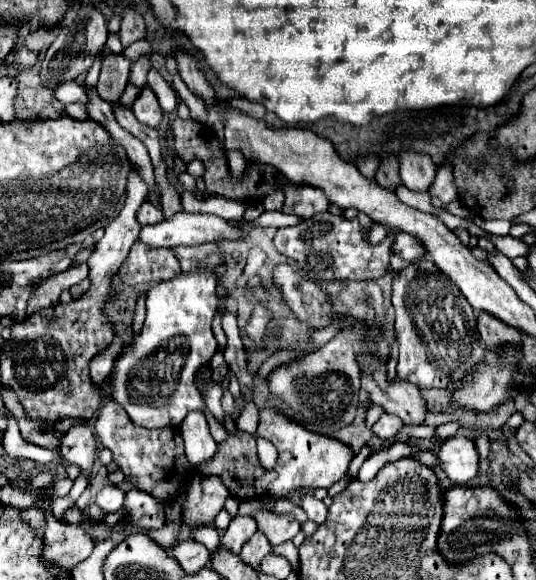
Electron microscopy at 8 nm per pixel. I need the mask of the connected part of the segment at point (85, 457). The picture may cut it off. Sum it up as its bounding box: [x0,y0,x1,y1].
[51,424,97,522]

